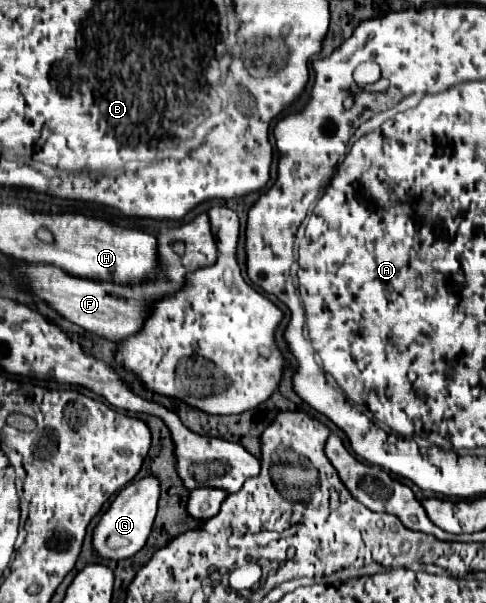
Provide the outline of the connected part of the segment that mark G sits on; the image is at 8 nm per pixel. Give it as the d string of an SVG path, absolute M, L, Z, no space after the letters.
M147 474L145 478L127 484L115 496L115 500L111 502L111 508L103 514L99 526L95 528L93 548L99 552L99 556L109 558L109 560L123 560L123 558L131 558L135 552L139 552L151 534L159 496L161 496L161 486L159 486L159 478L155 478L155 474Z

